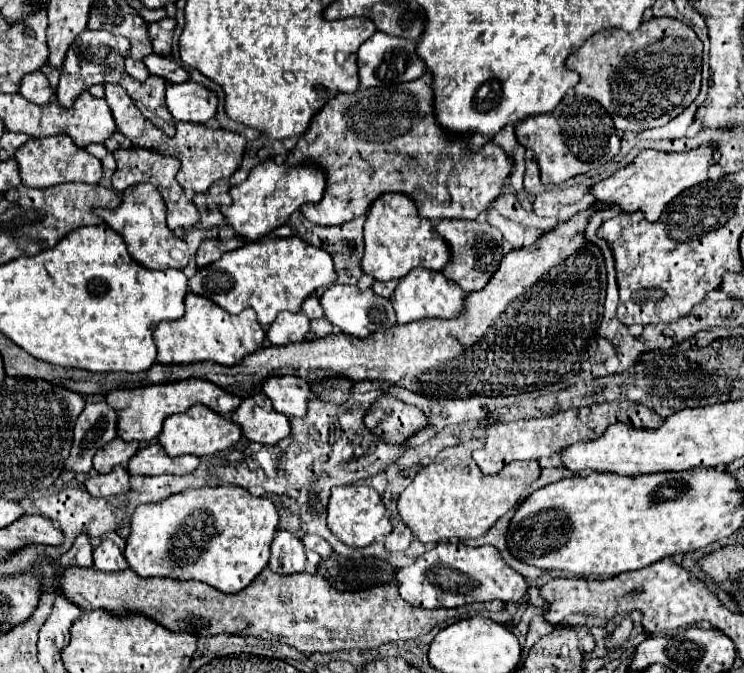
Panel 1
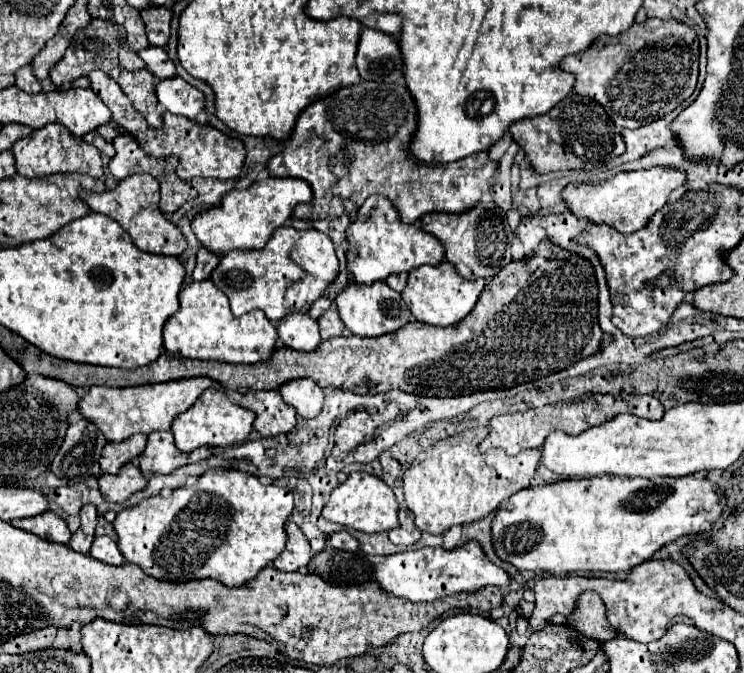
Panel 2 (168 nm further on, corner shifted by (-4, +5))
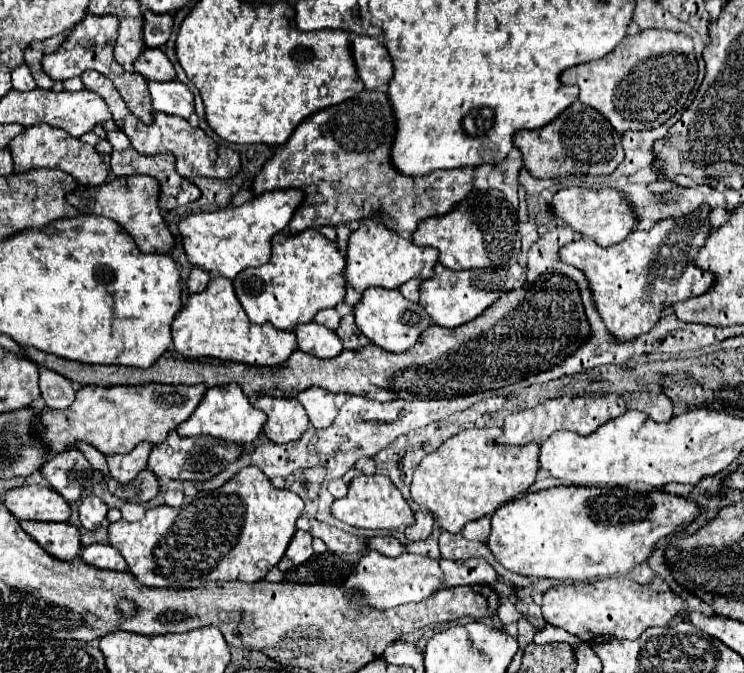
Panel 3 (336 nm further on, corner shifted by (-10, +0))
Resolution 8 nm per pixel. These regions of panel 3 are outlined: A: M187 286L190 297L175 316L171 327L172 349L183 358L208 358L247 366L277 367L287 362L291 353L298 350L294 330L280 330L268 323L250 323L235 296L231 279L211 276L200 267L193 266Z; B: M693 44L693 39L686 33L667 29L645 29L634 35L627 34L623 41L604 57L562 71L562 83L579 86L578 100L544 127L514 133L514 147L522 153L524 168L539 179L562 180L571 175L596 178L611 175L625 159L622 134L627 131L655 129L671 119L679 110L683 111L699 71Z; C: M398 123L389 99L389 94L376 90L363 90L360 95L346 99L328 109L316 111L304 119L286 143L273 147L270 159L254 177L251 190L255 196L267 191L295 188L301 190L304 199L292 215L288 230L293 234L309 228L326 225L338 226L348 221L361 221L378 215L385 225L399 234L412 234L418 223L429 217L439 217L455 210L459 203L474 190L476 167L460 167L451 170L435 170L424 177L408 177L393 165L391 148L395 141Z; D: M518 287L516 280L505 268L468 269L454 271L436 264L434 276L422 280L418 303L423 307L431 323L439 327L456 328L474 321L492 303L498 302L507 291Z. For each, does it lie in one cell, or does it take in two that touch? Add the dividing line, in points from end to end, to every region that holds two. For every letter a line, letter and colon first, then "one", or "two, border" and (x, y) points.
A: two, border (212, 276), (202, 290), (190, 294)
B: two, border (578, 100), (597, 109), (620, 135)
C: one
D: one

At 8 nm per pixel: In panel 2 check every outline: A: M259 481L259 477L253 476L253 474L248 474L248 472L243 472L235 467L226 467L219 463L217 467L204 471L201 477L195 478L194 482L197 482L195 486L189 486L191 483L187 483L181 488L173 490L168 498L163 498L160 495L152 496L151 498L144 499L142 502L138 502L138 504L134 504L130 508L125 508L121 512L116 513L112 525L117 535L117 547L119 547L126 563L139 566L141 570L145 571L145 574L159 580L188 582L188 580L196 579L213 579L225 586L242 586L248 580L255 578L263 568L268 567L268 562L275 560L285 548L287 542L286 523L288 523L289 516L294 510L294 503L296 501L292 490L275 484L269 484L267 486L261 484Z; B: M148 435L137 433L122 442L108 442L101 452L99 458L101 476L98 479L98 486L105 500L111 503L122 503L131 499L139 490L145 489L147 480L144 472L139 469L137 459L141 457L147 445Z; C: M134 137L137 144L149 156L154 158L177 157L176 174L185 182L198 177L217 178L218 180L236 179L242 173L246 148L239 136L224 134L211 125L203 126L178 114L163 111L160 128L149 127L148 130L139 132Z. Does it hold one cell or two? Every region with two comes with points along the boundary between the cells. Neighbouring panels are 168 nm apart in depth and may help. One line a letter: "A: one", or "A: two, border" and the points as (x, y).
A: one
B: two, border (136, 462), (133, 460), (129, 461), (116, 473), (102, 473)
C: one

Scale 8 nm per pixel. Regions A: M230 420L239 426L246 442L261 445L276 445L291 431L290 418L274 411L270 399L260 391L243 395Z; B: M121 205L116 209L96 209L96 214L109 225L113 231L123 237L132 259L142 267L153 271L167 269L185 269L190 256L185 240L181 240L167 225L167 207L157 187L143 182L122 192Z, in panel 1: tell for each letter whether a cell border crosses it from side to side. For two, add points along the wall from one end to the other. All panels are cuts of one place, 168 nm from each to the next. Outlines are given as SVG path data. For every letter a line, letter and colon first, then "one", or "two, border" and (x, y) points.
A: one
B: one

